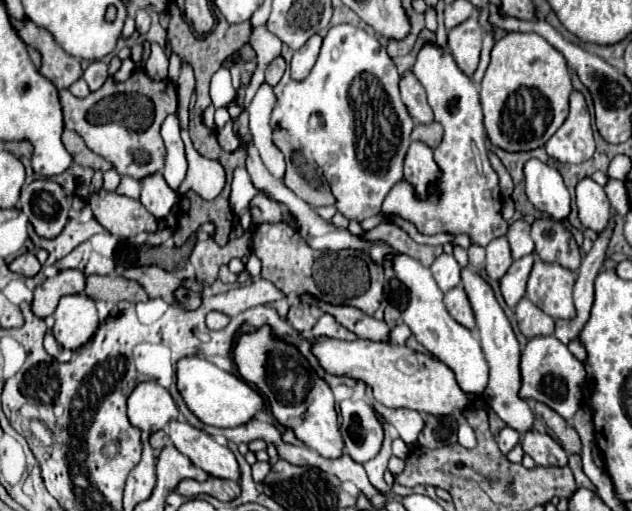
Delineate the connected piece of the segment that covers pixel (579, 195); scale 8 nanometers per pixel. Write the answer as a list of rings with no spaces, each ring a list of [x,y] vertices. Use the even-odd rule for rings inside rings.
[[[584,178],[576,186],[576,206],[578,206],[578,216],[584,228],[590,228],[600,234],[604,226],[608,226],[612,218],[610,202],[604,194],[604,188],[596,184],[592,178]]]

